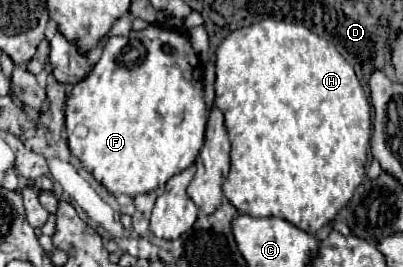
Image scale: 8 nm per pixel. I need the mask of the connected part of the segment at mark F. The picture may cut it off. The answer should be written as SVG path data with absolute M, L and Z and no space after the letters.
M147 26L145 30L133 30L127 36L109 36L97 66L85 80L73 86L73 94L67 98L65 106L69 148L85 170L89 170L113 196L127 194L135 198L137 194L157 190L173 174L195 162L203 146L207 124L199 68L199 56L193 52L185 34L161 26Z

